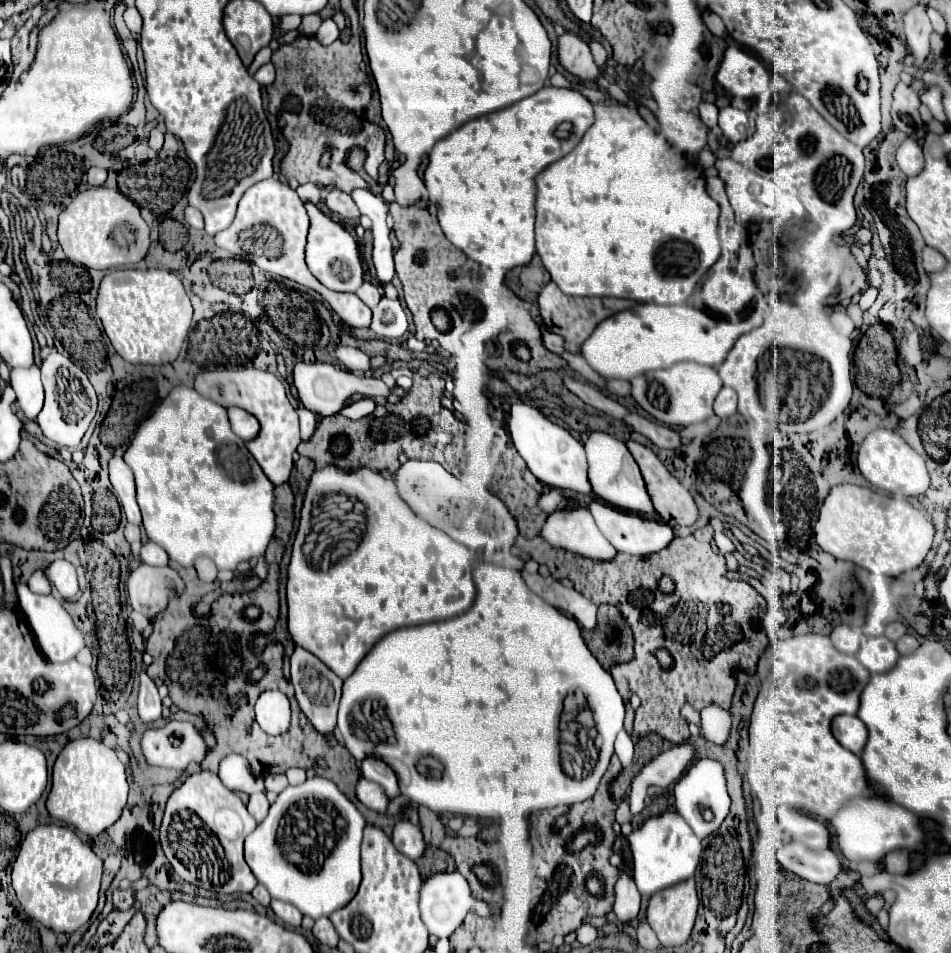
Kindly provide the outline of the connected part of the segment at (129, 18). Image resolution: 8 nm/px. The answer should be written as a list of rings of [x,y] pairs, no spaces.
[[[129,6],[127,10],[125,10],[125,24],[127,24],[127,28],[137,36],[139,32],[141,32],[141,24],[143,24],[143,18],[141,18],[141,14],[139,14],[139,10],[135,8],[135,6]]]

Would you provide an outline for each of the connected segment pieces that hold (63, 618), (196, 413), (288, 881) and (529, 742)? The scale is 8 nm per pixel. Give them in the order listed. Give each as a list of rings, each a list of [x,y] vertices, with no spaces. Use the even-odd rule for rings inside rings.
[[[17,584],[17,594],[19,594],[19,608],[23,612],[23,618],[29,624],[43,656],[51,662],[67,662],[75,658],[77,652],[85,646],[85,640],[79,628],[73,624],[73,618],[69,616],[69,612],[61,606],[61,602],[51,594],[43,594],[43,596],[35,594],[25,584]]]
[[[175,386],[175,388],[171,390],[171,396],[167,396],[167,398],[157,406],[157,410],[155,410],[147,420],[143,420],[143,422],[139,424],[139,428],[137,428],[137,432],[135,432],[135,436],[133,436],[131,444],[129,444],[129,448],[127,448],[127,452],[125,452],[125,462],[129,464],[129,468],[131,468],[133,474],[135,474],[137,502],[139,502],[141,514],[143,514],[143,528],[145,528],[149,540],[155,542],[155,544],[159,544],[159,546],[169,554],[169,558],[171,558],[173,562],[177,562],[177,564],[181,564],[181,566],[185,566],[185,568],[193,566],[199,556],[207,556],[207,558],[211,558],[211,560],[215,562],[217,570],[233,570],[233,572],[235,572],[241,562],[251,562],[251,558],[261,558],[261,556],[265,556],[267,546],[271,544],[271,540],[273,540],[273,536],[275,536],[275,528],[277,528],[277,524],[275,524],[275,486],[273,486],[273,482],[269,482],[269,478],[265,478],[265,472],[261,470],[261,466],[255,464],[255,480],[249,482],[249,484],[241,484],[241,482],[231,480],[231,478],[225,476],[223,470],[217,466],[217,446],[219,446],[219,442],[223,442],[223,438],[229,438],[231,434],[233,434],[233,430],[229,428],[229,416],[227,416],[227,410],[225,410],[223,406],[219,406],[219,404],[215,404],[213,400],[209,400],[209,398],[205,398],[205,396],[201,396],[201,394],[197,394],[195,388]]]
[[[311,776],[299,786],[287,786],[277,796],[269,808],[267,818],[245,838],[245,860],[257,882],[269,890],[271,898],[289,902],[297,906],[303,916],[317,920],[347,906],[357,894],[361,884],[359,848],[363,842],[363,830],[365,818],[355,808],[355,804],[343,792],[339,792],[331,780]]]
[[[479,562],[473,570],[473,580],[477,586],[477,600],[465,614],[461,614],[457,618],[443,620],[443,622],[407,626],[407,628],[399,628],[399,630],[389,632],[389,636],[381,638],[381,642],[377,642],[377,646],[373,646],[373,650],[369,650],[369,654],[359,662],[357,670],[343,682],[343,696],[341,696],[341,704],[339,704],[337,730],[341,732],[347,750],[359,762],[367,756],[377,756],[381,760],[395,758],[395,760],[403,762],[407,766],[407,770],[405,770],[405,776],[401,778],[403,784],[399,784],[401,794],[405,794],[413,804],[427,806],[429,810],[433,810],[437,814],[473,816],[473,818],[483,818],[483,820],[503,820],[509,816],[533,814],[533,812],[555,808],[555,806],[571,806],[577,802],[591,800],[593,794],[597,792],[597,786],[599,786],[607,766],[609,766],[609,758],[613,756],[615,736],[623,730],[623,720],[625,720],[625,704],[623,704],[621,694],[615,688],[611,674],[599,666],[599,662],[593,658],[593,654],[589,654],[589,648],[585,646],[585,642],[581,638],[581,630],[579,630],[577,622],[573,618],[565,616],[563,612],[559,612],[557,608],[553,608],[551,604],[547,604],[545,600],[541,600],[537,594],[533,594],[525,586],[525,582],[517,570],[511,570],[505,566],[495,566],[489,562]],[[575,692],[581,692],[587,696],[587,702],[593,710],[595,726],[599,730],[599,740],[601,740],[599,742],[599,762],[597,762],[593,774],[589,774],[581,782],[567,778],[563,774],[563,768],[559,762],[559,714],[563,712],[565,696],[575,694]],[[381,702],[385,704],[385,714],[393,726],[393,736],[395,736],[393,744],[389,744],[389,746],[381,744]],[[429,756],[435,758],[443,766],[441,774],[423,774],[419,770],[419,766],[417,766],[419,758],[429,758]]]

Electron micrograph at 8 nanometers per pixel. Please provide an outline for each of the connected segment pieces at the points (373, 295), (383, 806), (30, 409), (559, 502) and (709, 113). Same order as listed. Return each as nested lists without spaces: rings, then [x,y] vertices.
[[[365,282],[357,292],[355,292],[369,308],[375,308],[377,306],[377,302],[379,302],[379,298],[381,298],[381,294],[379,294],[379,290],[377,290],[377,286],[375,284],[371,284],[371,282]]]
[[[361,778],[357,784],[357,798],[371,810],[377,812],[387,812],[391,798],[385,794],[385,790],[381,790],[381,786],[377,786],[375,782]]]
[[[15,368],[11,372],[13,390],[17,392],[17,404],[29,420],[35,420],[43,406],[43,384],[39,376],[39,368]]]
[[[551,490],[551,492],[541,494],[539,500],[537,500],[537,504],[539,504],[539,508],[541,508],[545,514],[551,514],[551,512],[555,512],[555,510],[559,510],[559,508],[565,508],[565,506],[567,506],[567,500],[565,500],[565,496],[559,494],[557,490]]]
[[[701,102],[699,104],[699,116],[701,120],[709,126],[709,128],[715,128],[717,126],[717,106],[711,104],[711,102]]]

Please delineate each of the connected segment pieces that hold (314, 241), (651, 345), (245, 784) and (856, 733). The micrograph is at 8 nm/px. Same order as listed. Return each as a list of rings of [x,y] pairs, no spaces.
[[[305,204],[307,214],[311,218],[311,228],[307,236],[307,248],[305,248],[305,262],[311,270],[311,274],[321,280],[323,286],[335,290],[335,292],[355,292],[363,284],[363,264],[359,256],[359,246],[355,238],[337,222],[333,222],[329,216],[325,216],[315,204]]]
[[[639,304],[597,324],[593,334],[581,344],[579,354],[607,380],[633,380],[637,374],[669,368],[677,362],[719,366],[733,348],[737,336],[739,332],[735,332],[733,322],[717,318],[691,304]]]
[[[229,754],[221,760],[219,778],[233,792],[245,792],[245,794],[265,792],[263,778],[255,776],[251,772],[251,766],[249,766],[247,758],[241,756],[241,754]]]
[[[847,714],[837,716],[831,728],[833,728],[833,736],[841,746],[861,756],[861,750],[865,748],[865,742],[867,742],[867,730],[857,716],[847,716]]]

